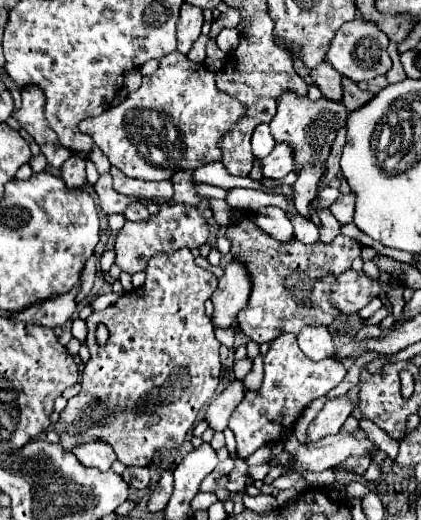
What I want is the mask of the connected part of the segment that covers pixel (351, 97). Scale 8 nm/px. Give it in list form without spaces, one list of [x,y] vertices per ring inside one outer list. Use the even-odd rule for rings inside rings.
[[[343,77],[343,105],[347,107],[347,111],[355,111],[359,107],[363,107],[373,95],[367,91],[361,91],[351,79]]]

